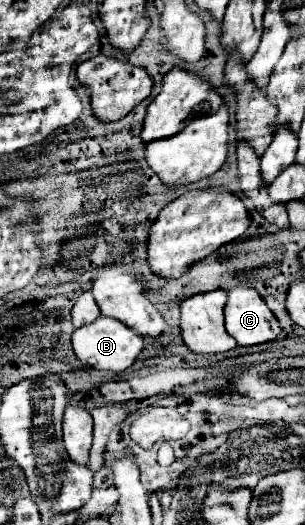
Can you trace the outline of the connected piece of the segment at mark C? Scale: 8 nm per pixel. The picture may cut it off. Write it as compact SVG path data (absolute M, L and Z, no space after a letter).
M238 285L228 289L224 317L226 331L238 341L238 345L258 345L282 335L274 313L252 287Z

